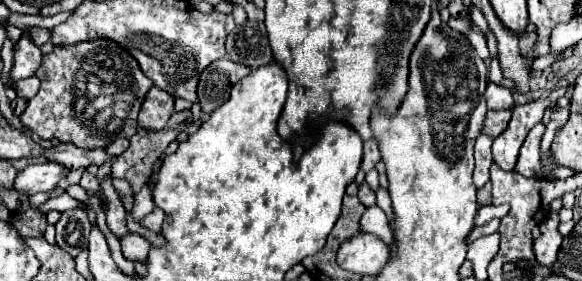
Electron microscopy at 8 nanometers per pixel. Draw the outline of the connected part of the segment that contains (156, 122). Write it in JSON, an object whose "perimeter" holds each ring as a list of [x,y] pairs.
{"perimeter":[[[152,87],[146,93],[144,105],[138,113],[138,127],[148,131],[160,131],[166,127],[166,121],[174,113],[174,99],[168,93]]]}

